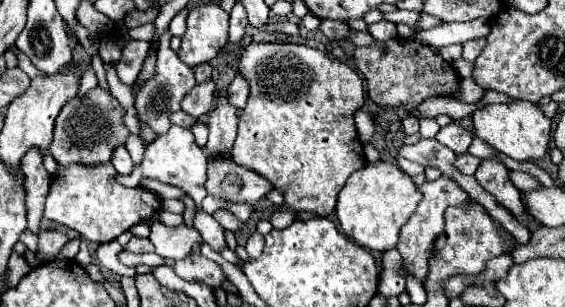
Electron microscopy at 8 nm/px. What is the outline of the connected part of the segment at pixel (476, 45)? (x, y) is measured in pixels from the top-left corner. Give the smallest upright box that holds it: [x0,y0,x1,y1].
[463,38,485,60]

